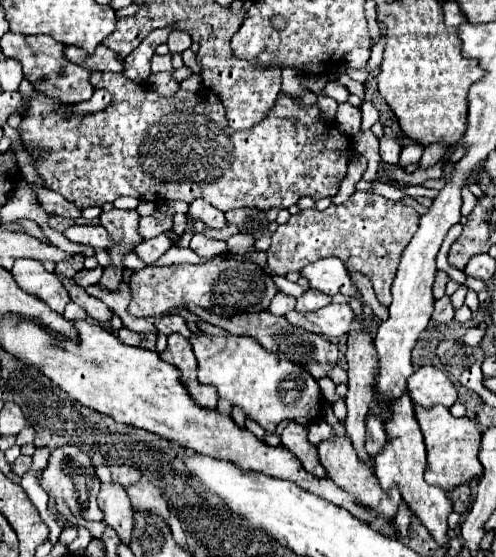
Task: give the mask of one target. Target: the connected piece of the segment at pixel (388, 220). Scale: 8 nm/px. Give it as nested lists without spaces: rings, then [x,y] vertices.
[[[355,192],[341,206],[331,204],[323,212],[311,208],[311,210],[301,210],[297,216],[291,216],[289,222],[279,226],[277,232],[273,234],[271,248],[267,250],[267,264],[279,276],[285,276],[291,270],[303,270],[307,264],[317,262],[321,258],[335,256],[335,258],[343,260],[347,268],[353,268],[353,270],[359,270],[361,274],[365,274],[373,282],[373,290],[375,290],[377,300],[383,306],[389,306],[391,304],[389,288],[391,288],[391,282],[393,282],[393,278],[397,274],[397,266],[399,266],[401,254],[407,248],[407,244],[411,242],[411,238],[417,232],[417,228],[419,228],[419,214],[411,206],[405,206],[403,202],[387,200],[387,198],[383,198],[379,194],[371,194],[371,192]]]

